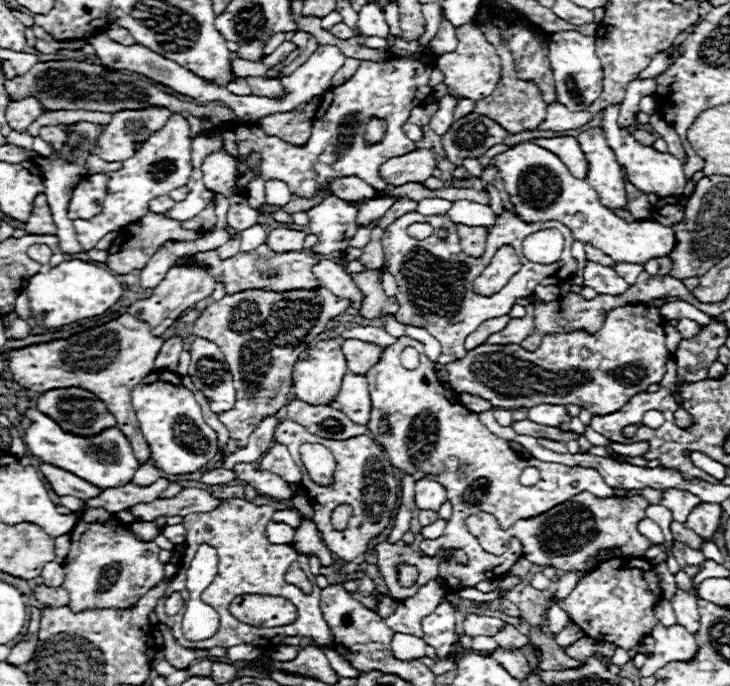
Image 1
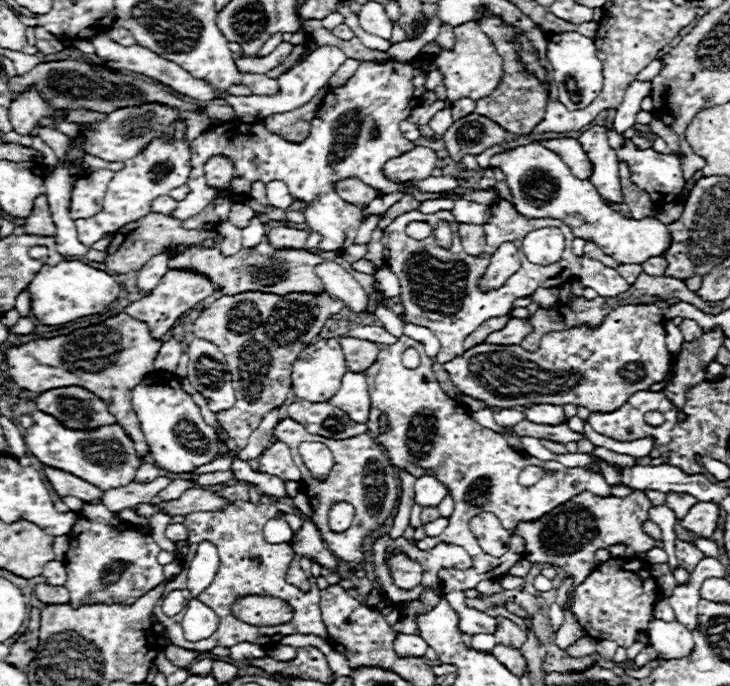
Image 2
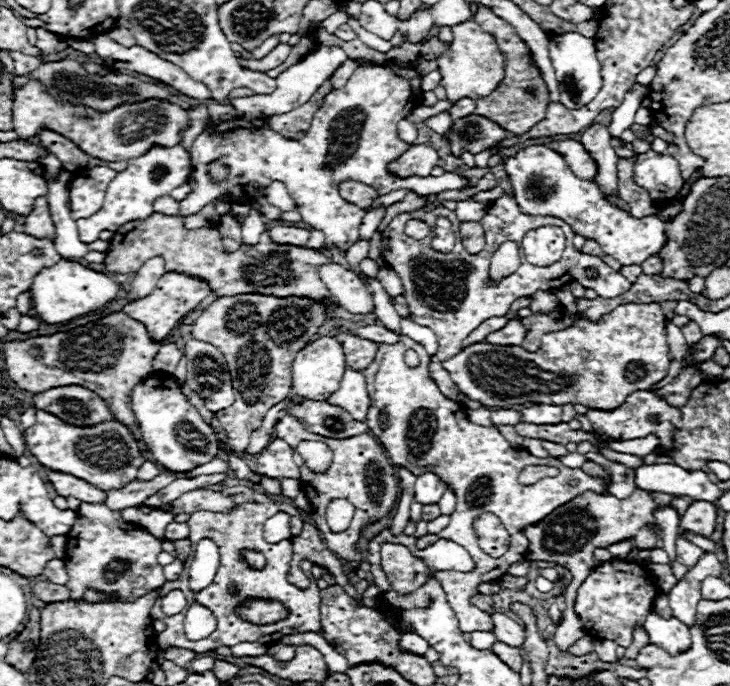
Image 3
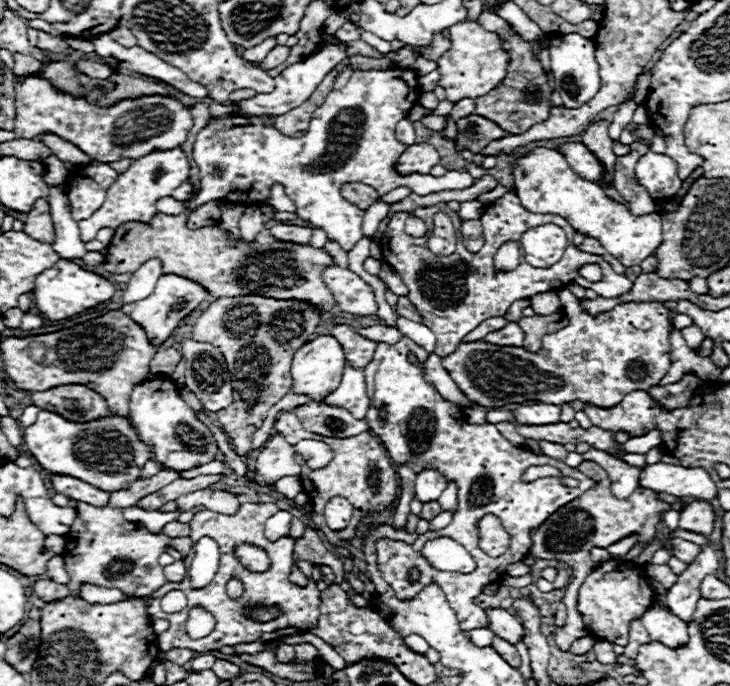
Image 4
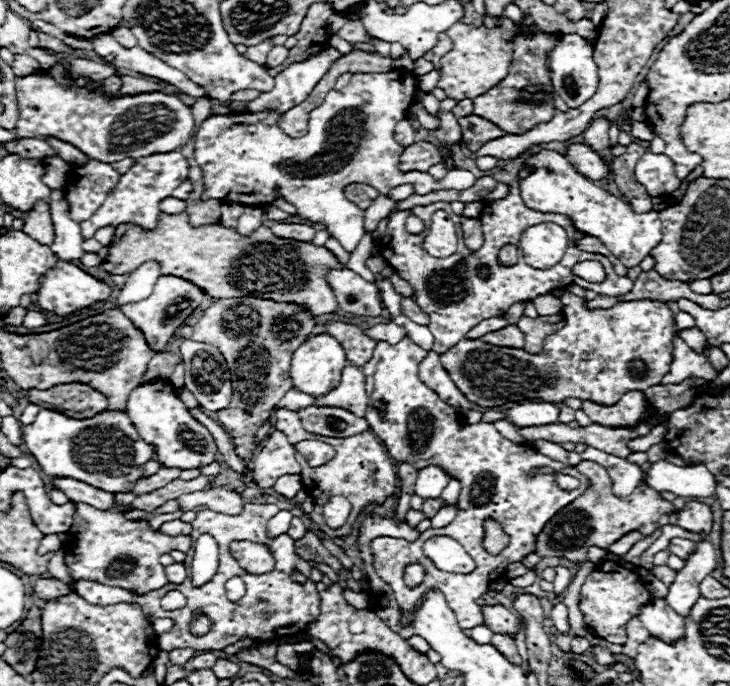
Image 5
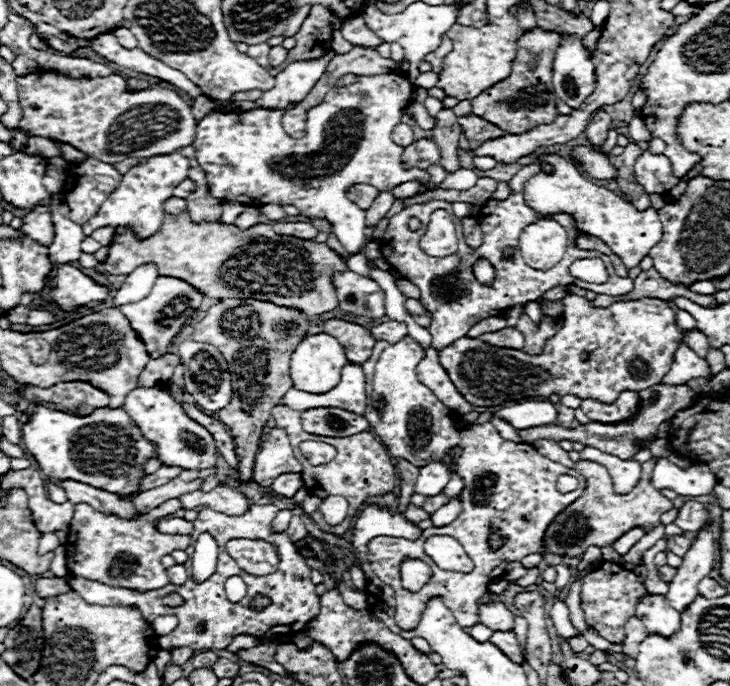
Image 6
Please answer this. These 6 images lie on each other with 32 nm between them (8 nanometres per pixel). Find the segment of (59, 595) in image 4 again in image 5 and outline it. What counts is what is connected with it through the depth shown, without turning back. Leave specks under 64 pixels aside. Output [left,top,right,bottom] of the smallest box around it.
[34,580,70,600]

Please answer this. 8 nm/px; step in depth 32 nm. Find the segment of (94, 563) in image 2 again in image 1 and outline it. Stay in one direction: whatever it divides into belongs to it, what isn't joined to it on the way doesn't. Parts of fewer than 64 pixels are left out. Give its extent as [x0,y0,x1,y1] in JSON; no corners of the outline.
[62,508,164,612]

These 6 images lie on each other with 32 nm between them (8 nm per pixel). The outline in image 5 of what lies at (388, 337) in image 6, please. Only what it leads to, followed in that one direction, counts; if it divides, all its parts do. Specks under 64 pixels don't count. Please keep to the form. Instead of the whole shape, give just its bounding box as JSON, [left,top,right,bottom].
[364,322,406,344]

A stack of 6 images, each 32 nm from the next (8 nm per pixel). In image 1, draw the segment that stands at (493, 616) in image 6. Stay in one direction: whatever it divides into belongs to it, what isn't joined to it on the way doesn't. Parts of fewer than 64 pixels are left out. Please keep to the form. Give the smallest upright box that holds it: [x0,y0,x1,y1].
[496,624,528,650]

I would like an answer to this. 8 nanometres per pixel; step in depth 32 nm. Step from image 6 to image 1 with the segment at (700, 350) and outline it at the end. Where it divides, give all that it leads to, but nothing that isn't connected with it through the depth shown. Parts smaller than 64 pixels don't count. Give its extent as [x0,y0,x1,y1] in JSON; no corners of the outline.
[676,318,698,338]

